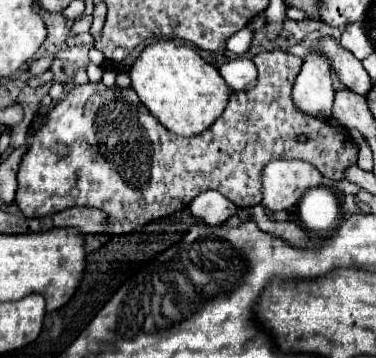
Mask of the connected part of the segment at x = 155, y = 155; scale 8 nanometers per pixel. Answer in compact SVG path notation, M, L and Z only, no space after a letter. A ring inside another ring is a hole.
M274 50L274 52L262 52L254 58L254 64L258 68L258 84L252 88L252 90L244 90L244 92L232 92L230 94L230 100L228 100L228 106L226 110L222 112L222 116L208 128L204 130L202 134L198 136L192 136L192 138L184 138L184 136L178 136L170 130L166 130L150 112L148 108L140 102L138 94L132 90L132 88L108 88L104 86L102 82L88 82L88 84L82 84L82 86L76 86L72 88L66 98L62 102L58 102L50 114L48 114L48 120L46 124L30 138L30 148L26 152L26 156L22 158L22 164L20 164L20 170L18 170L18 192L16 192L16 202L22 210L24 216L28 218L38 218L38 216L48 216L48 214L56 214L56 212L62 212L66 208L72 208L72 206L92 206L92 208L100 208L108 214L108 232L112 234L128 234L132 230L138 230L142 228L144 224L148 222L154 222L158 218L164 218L172 212L178 212L178 210L184 210L190 206L190 202L200 194L200 192L206 192L206 190L216 190L220 192L222 196L226 196L230 202L234 202L238 208L250 208L250 206L256 206L260 204L262 200L262 166L266 166L266 162L270 162L272 158L298 158L298 160L304 160L304 162L310 162L312 166L316 166L326 178L330 180L344 180L344 172L346 168L354 166L356 160L358 160L358 146L356 142L350 140L348 136L348 130L346 128L338 128L338 126L332 126L330 118L310 118L306 114L302 114L294 102L292 102L292 84L300 72L300 66L302 66L302 58L294 56L294 54L288 54L288 52L282 52L282 50ZM298 134L308 134L308 140L306 142L298 142Z

